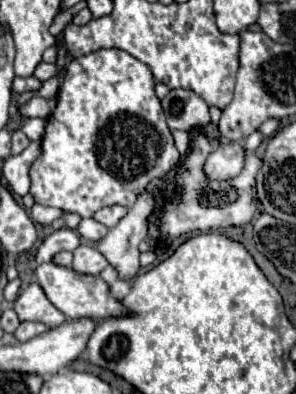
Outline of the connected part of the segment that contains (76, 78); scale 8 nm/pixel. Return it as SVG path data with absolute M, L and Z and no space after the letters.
M118 48L74 58L62 78L56 110L48 118L42 138L42 154L30 168L30 194L34 200L42 206L56 206L64 212L76 212L82 218L90 218L104 206L118 204L130 208L152 180L164 178L180 162L180 154L162 116L154 86L156 80L150 68Z

